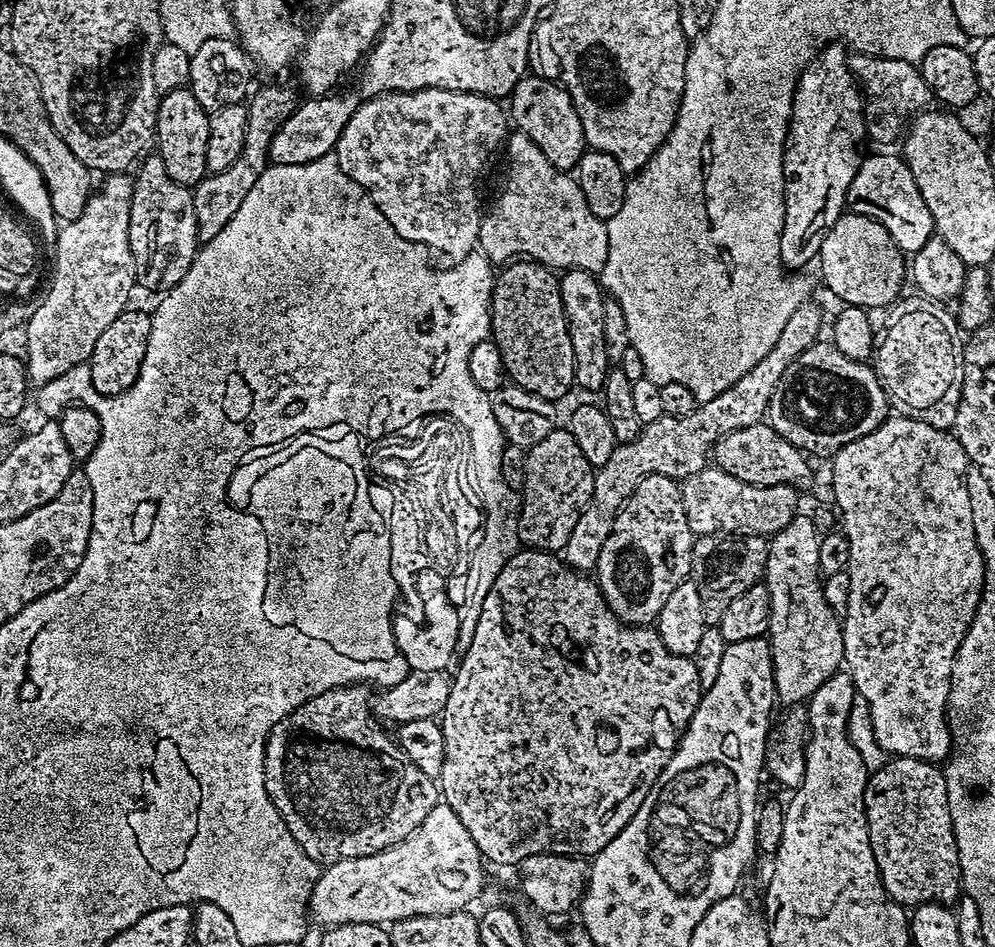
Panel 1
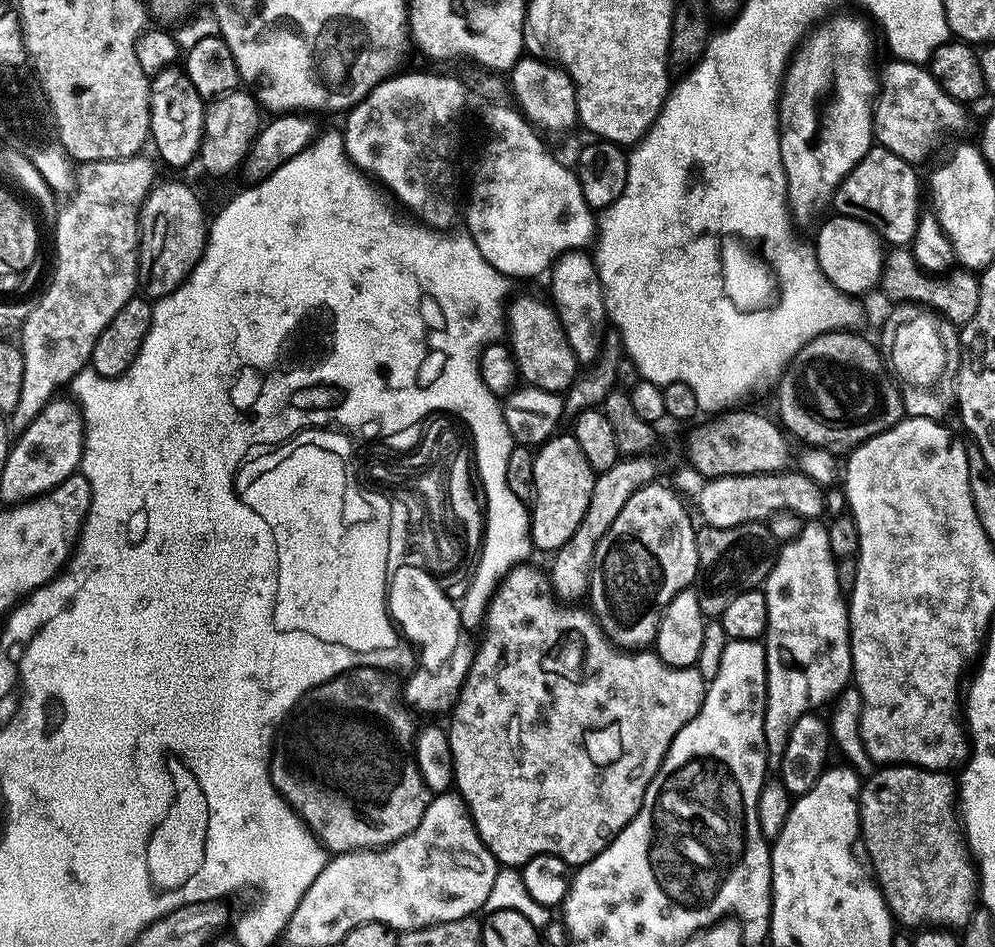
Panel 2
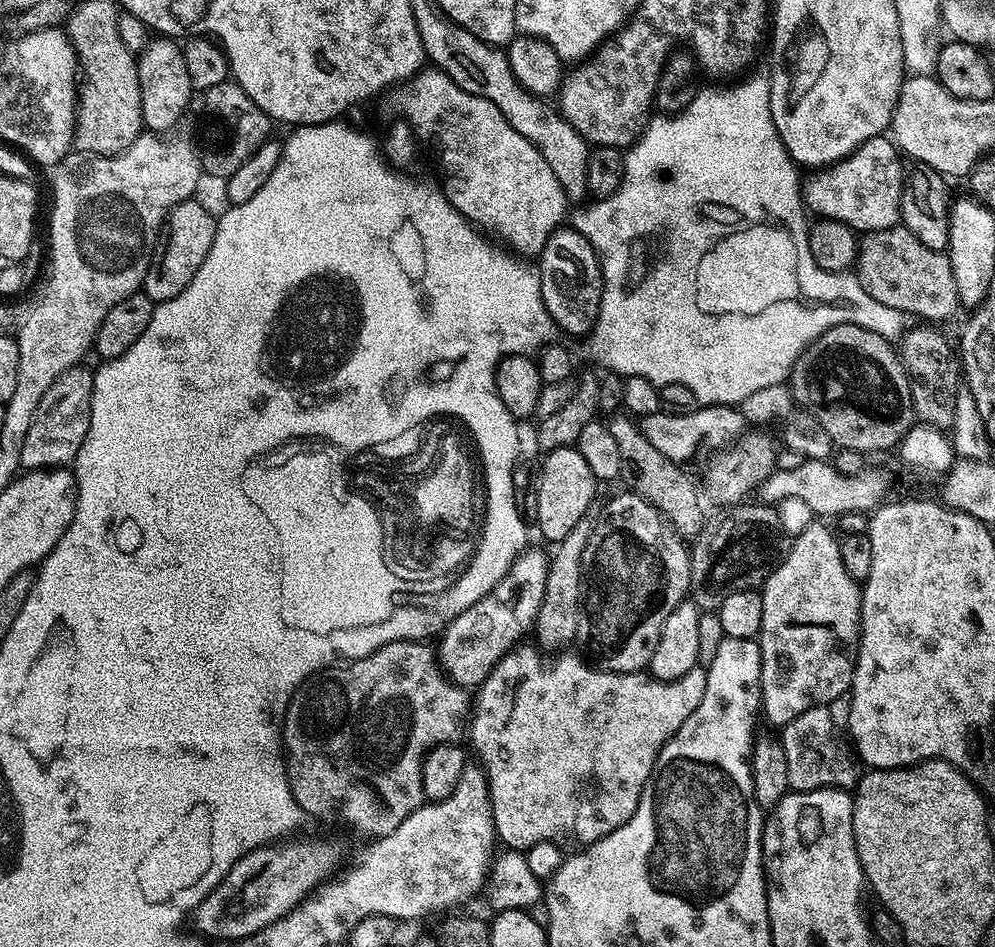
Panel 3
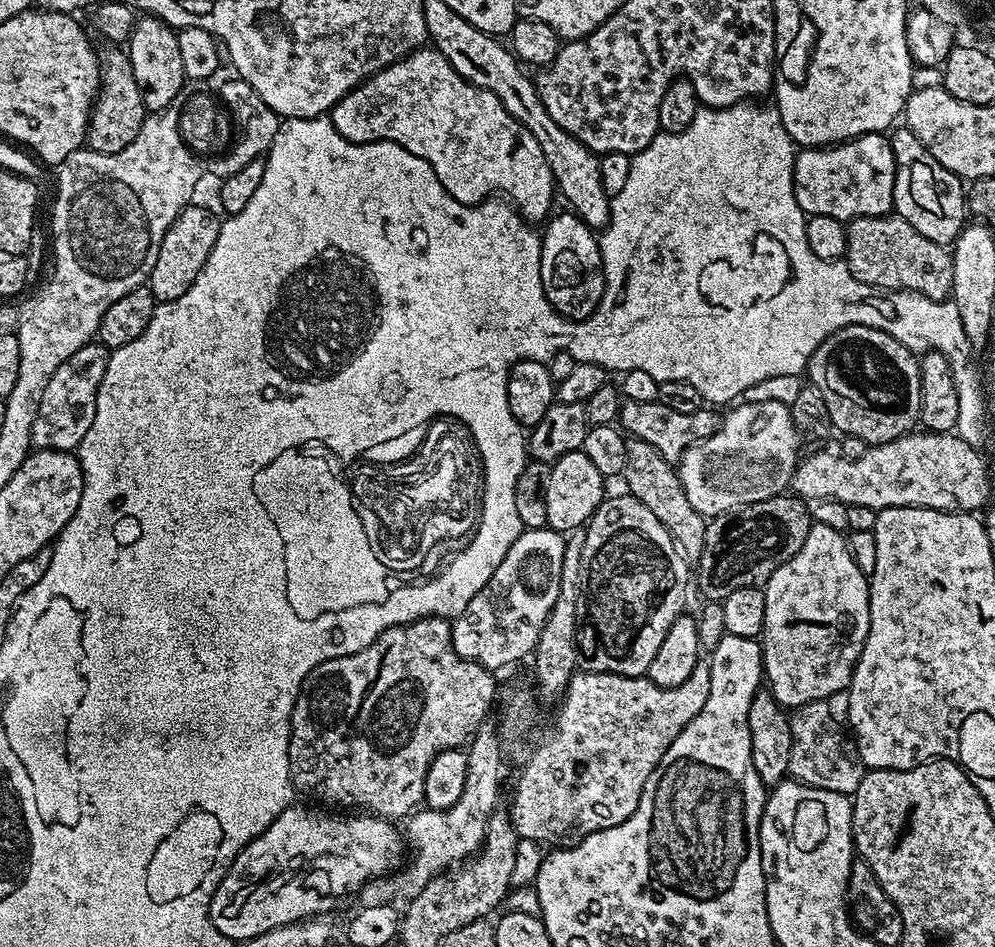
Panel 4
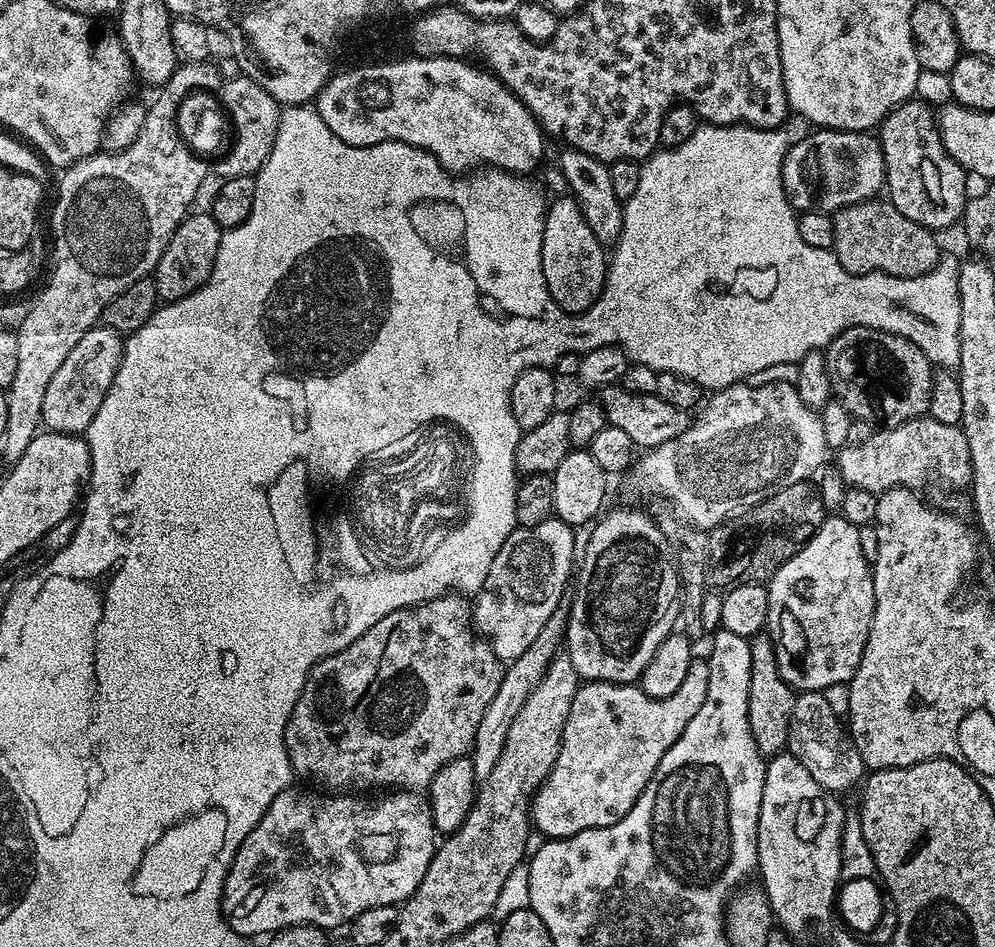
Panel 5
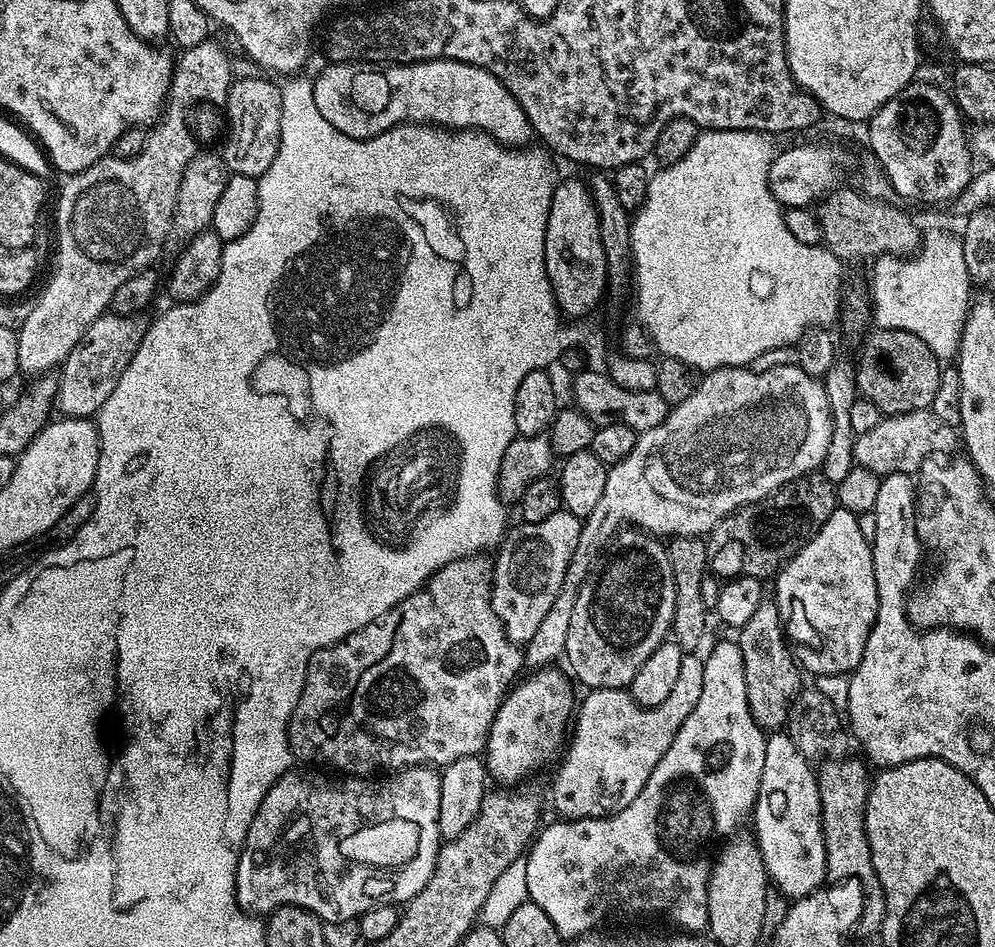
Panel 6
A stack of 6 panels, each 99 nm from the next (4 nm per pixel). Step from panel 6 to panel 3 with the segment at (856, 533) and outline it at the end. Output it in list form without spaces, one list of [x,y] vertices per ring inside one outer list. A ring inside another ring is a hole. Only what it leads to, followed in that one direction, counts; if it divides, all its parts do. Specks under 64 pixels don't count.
[[[816,522],[820,524],[808,524],[804,529],[801,530],[800,533],[796,536],[796,541],[791,541],[790,547],[787,549],[786,555],[781,559],[780,564],[775,568],[774,571],[768,576],[767,580],[764,581],[762,585],[762,595],[764,601],[762,602],[762,626],[760,627],[760,635],[758,637],[758,643],[760,645],[760,702],[762,705],[762,716],[763,719],[768,719],[772,724],[781,724],[781,726],[787,726],[789,724],[793,724],[794,721],[798,719],[802,714],[806,714],[806,710],[810,710],[811,708],[822,708],[825,707],[839,696],[845,695],[851,689],[852,686],[852,675],[854,674],[854,670],[856,669],[856,652],[860,649],[860,598],[862,595],[861,585],[854,578],[846,574],[846,569],[842,564],[842,556],[839,554],[840,543],[839,539],[832,537],[834,535],[833,529],[828,529],[824,522]]]

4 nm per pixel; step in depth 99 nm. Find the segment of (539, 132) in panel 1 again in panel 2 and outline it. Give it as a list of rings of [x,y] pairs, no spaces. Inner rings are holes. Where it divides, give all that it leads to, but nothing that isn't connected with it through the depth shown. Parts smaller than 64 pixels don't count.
[[[531,54],[521,55],[520,61],[510,70],[510,96],[511,99],[516,99],[515,107],[522,113],[524,119],[545,133],[548,131],[564,134],[572,130],[572,127],[577,127],[574,82],[563,68],[547,59]]]

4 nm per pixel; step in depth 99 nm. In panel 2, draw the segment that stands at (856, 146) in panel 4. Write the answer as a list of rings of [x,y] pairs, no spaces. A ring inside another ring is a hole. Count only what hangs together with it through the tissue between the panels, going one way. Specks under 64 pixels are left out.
[[[873,145],[836,188],[832,199],[833,209],[841,216],[866,221],[887,245],[909,245],[916,233],[920,213],[916,172],[917,169],[908,160],[899,158],[885,147]]]

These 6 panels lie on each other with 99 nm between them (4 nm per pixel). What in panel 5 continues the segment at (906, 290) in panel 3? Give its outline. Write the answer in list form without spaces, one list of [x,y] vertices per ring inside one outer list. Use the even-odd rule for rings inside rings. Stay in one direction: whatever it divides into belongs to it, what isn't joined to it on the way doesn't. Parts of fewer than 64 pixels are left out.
[[[873,198],[846,205],[832,216],[834,226],[834,242],[831,251],[835,252],[838,262],[847,272],[854,276],[885,272],[891,276],[921,276],[935,268],[942,259],[940,244],[936,241],[937,233],[930,228],[923,228],[918,222],[910,222],[906,214],[902,214],[887,199]]]

